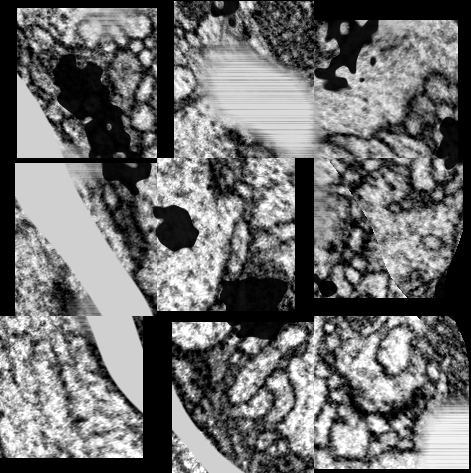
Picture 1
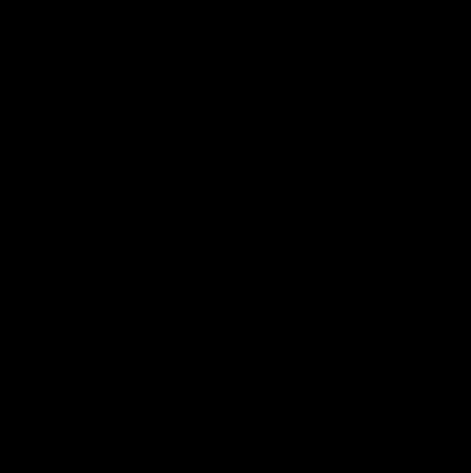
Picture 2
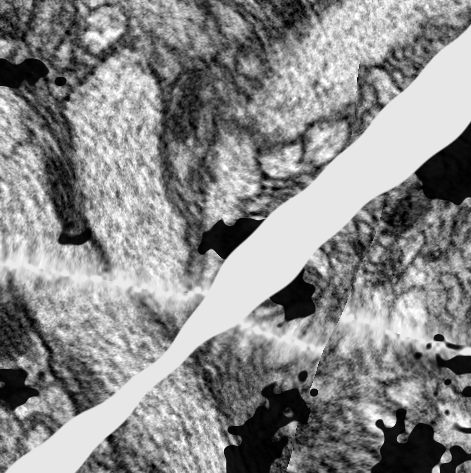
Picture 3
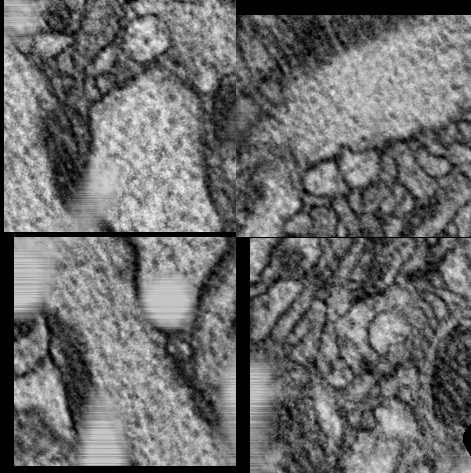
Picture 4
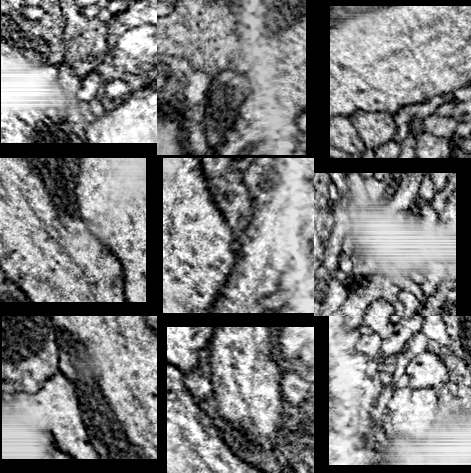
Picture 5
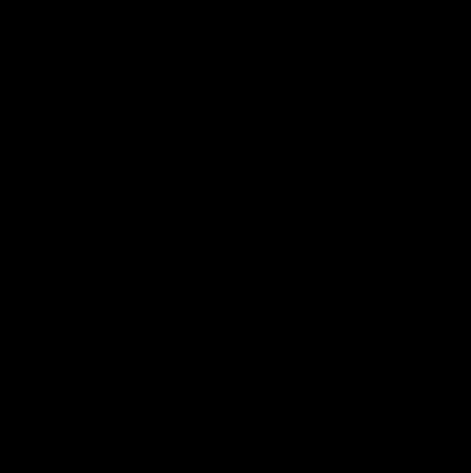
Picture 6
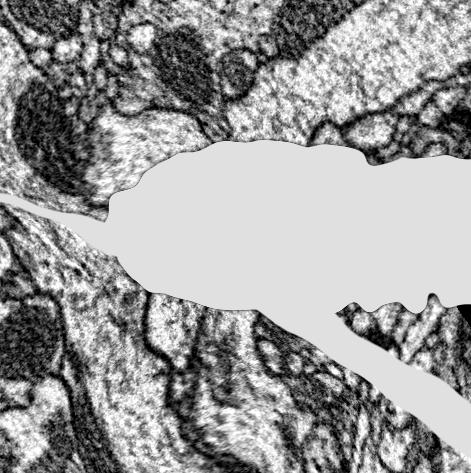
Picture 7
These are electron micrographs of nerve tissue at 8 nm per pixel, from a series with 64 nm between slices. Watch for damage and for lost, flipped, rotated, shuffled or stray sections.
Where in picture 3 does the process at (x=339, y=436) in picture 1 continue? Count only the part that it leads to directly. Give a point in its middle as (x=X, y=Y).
(x=409, y=394)

